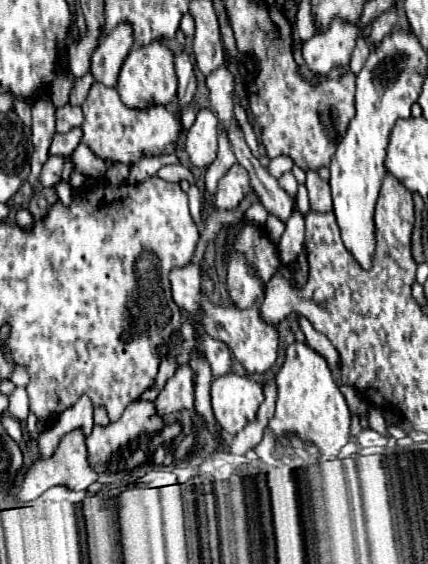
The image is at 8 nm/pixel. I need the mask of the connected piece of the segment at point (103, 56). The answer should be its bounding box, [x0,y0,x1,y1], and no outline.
[91,22,135,88]

